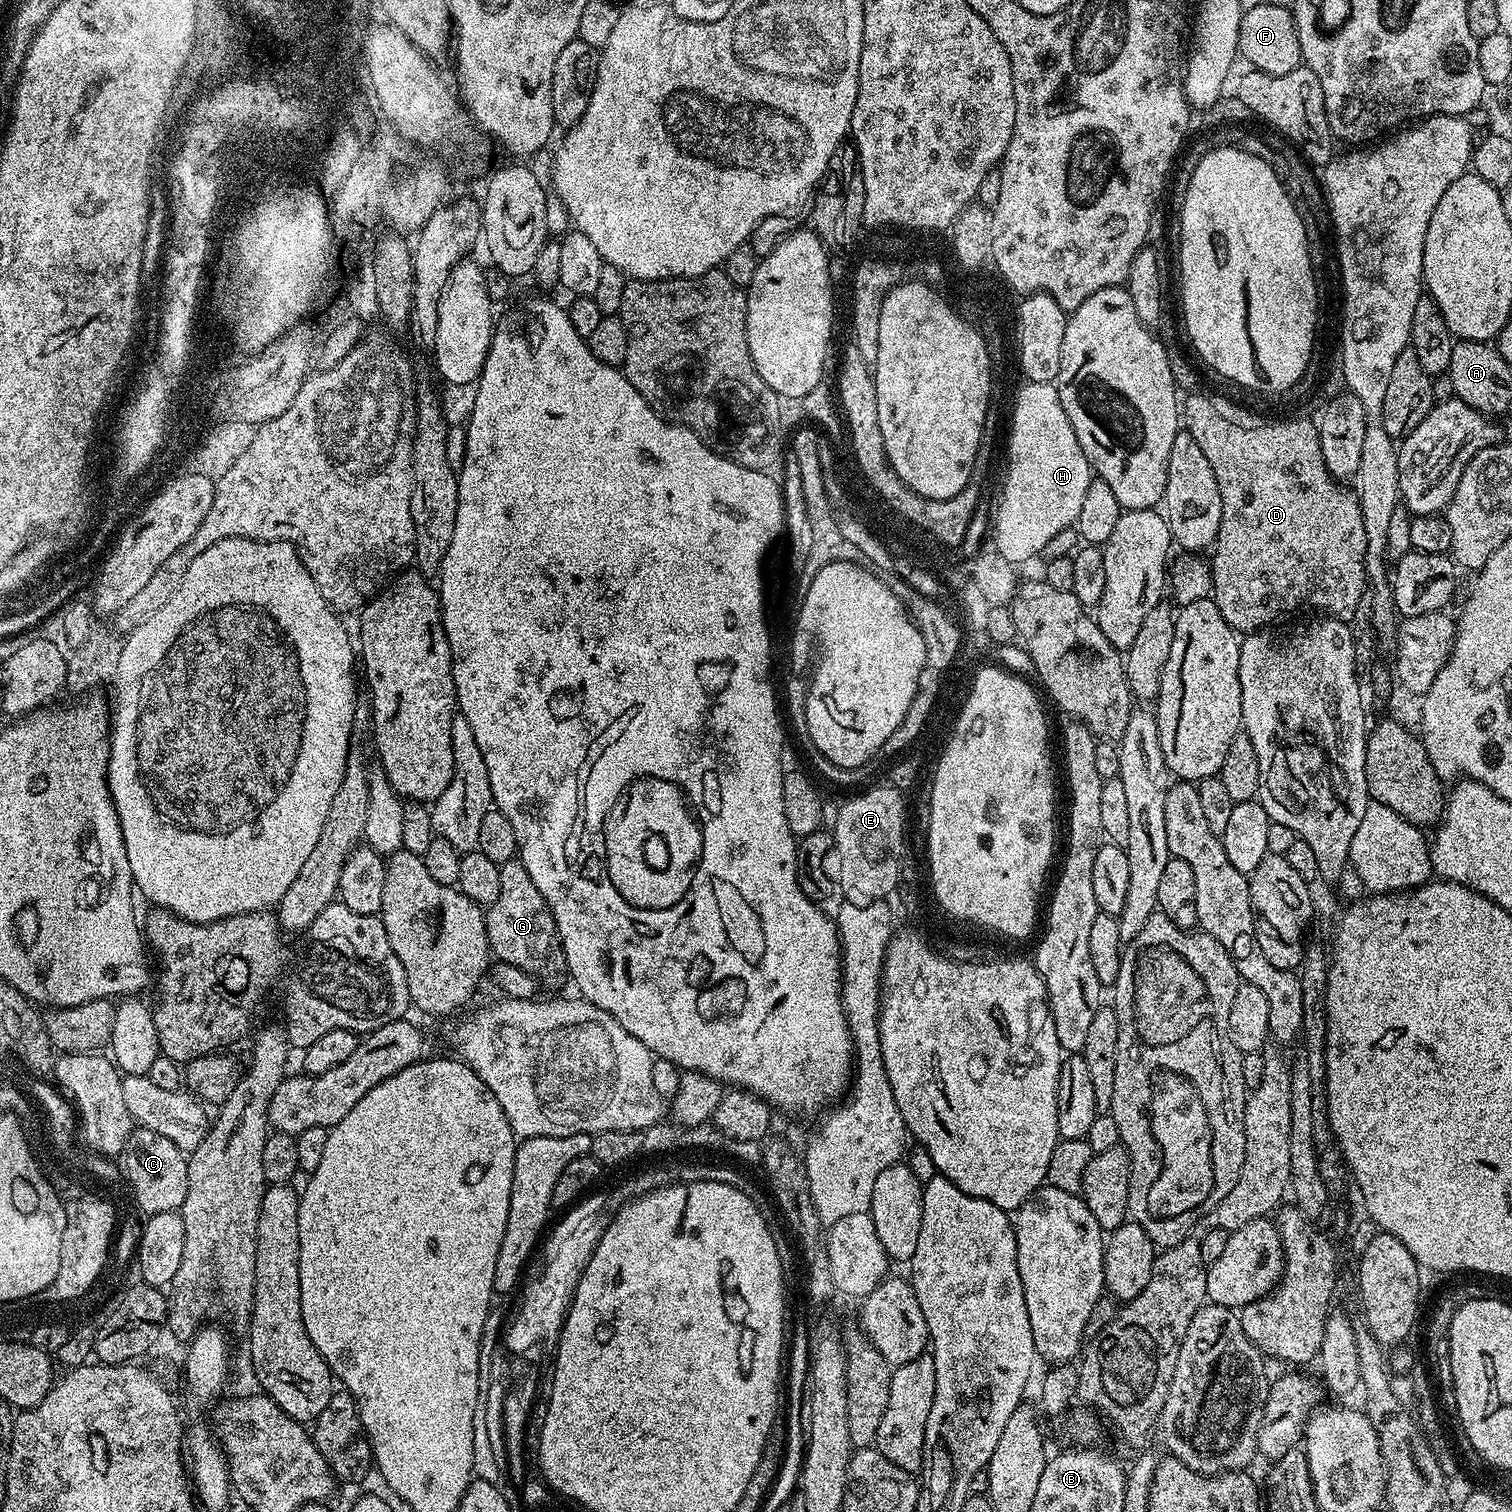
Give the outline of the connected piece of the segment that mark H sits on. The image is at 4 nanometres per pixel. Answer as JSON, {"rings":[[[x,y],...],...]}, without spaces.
{"rings":[[[1055,383],[1021,385],[1012,408],[1012,429],[1008,432],[1008,470],[1002,476],[1008,482],[1008,493],[1004,508],[994,513],[995,551],[1013,566],[1039,557],[1058,530],[1075,525],[1086,489],[1094,479],[1086,454],[1082,454],[1078,438],[1074,438],[1074,426],[1070,426],[1070,418],[1062,410]]]}

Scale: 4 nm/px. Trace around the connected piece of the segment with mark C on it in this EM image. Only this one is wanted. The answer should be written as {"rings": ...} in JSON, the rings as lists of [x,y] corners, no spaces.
{"rings":[[[133,1127],[130,1138],[122,1153],[122,1172],[126,1184],[132,1187],[132,1196],[138,1207],[144,1211],[145,1217],[163,1212],[179,1212],[186,1198],[186,1182],[188,1181],[188,1161],[185,1149],[174,1146],[170,1138],[162,1138],[154,1130]]]}

